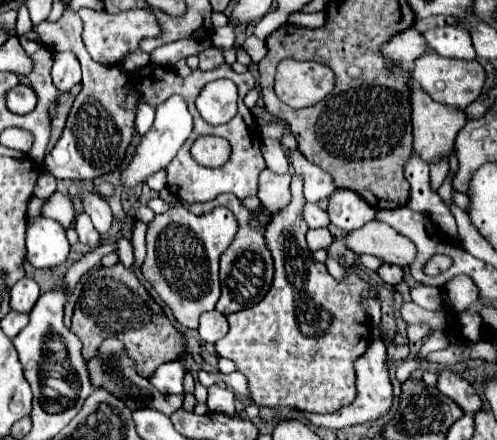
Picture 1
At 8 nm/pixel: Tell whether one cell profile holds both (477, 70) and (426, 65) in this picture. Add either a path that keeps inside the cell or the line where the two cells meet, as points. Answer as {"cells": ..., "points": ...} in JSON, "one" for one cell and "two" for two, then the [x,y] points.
{"cells":"one","points":[[451,65]]}

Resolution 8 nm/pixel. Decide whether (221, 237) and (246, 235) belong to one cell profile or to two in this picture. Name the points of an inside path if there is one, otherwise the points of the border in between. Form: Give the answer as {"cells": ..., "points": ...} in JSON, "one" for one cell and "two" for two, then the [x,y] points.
{"cells":"two","points":[[216,309],[221,295],[220,257],[231,245],[231,242],[236,239],[238,230],[238,222],[235,215],[231,210],[225,208]]}

